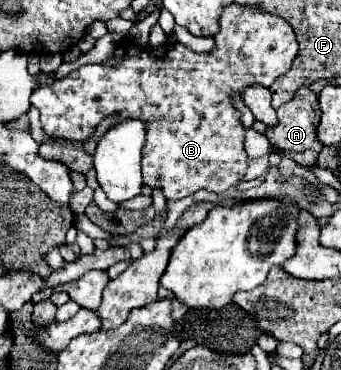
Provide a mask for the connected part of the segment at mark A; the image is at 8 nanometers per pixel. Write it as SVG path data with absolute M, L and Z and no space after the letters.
M301 86L287 104L277 108L277 118L279 122L275 126L267 126L265 136L269 138L269 142L279 150L279 154L293 158L297 164L313 166L317 160L317 154L323 148L323 144L317 140L317 126L321 120L319 96L309 86Z

